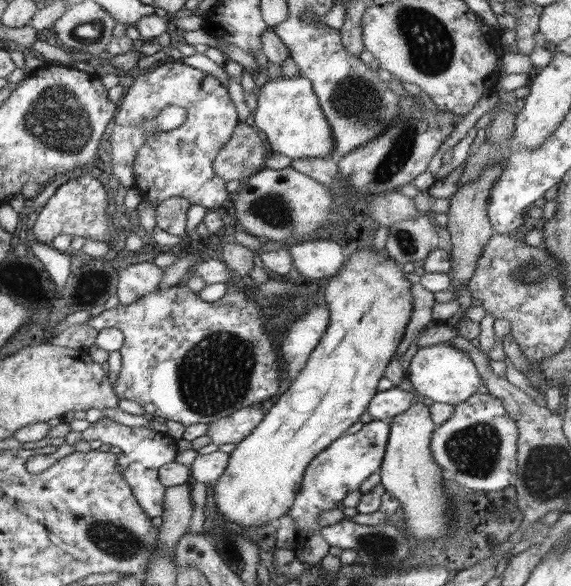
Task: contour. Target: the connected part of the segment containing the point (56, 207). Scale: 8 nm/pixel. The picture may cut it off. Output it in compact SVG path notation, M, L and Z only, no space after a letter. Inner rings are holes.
M79 175L73 180L64 182L41 209L32 228L35 239L51 246L57 235L75 235L77 239L89 238L95 241L104 241L110 245L111 237L116 233L116 227L107 217L108 193L109 191L105 191L103 184L93 176Z

